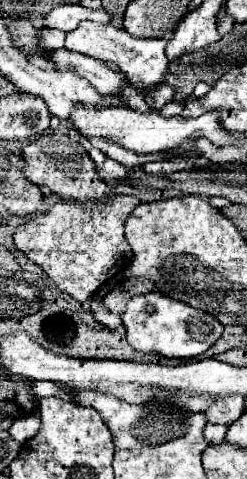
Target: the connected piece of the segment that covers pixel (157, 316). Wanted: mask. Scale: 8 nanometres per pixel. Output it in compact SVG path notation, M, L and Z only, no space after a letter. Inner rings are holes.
M155 292L129 300L121 320L127 330L127 342L133 350L143 354L159 354L169 360L195 358L207 352L223 334L223 324L211 314L193 310L191 306L183 306L181 302L173 302L165 296L157 296Z

